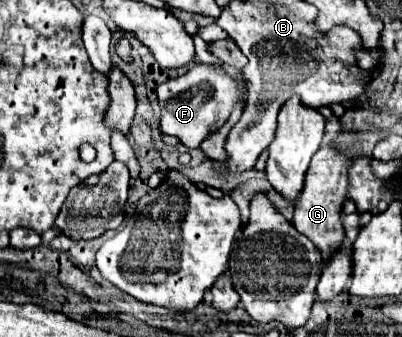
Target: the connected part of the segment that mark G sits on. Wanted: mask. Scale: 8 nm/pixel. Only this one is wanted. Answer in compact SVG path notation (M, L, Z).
M322 145L322 149L310 161L304 191L296 203L292 223L302 235L308 235L308 239L314 241L324 261L330 259L330 255L334 255L334 251L340 251L340 247L344 245L344 227L342 227L340 217L342 217L342 205L344 205L344 195L348 187L346 169L352 163L350 159L352 155L342 155L332 145Z

